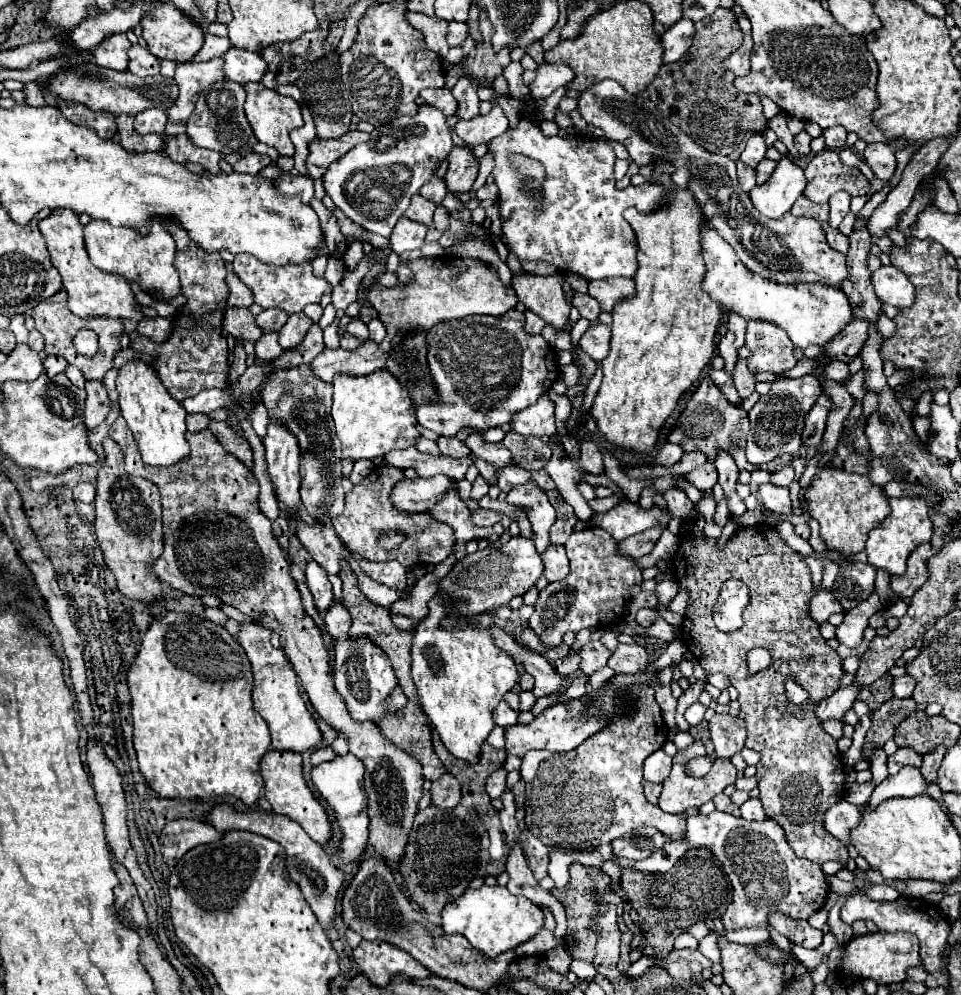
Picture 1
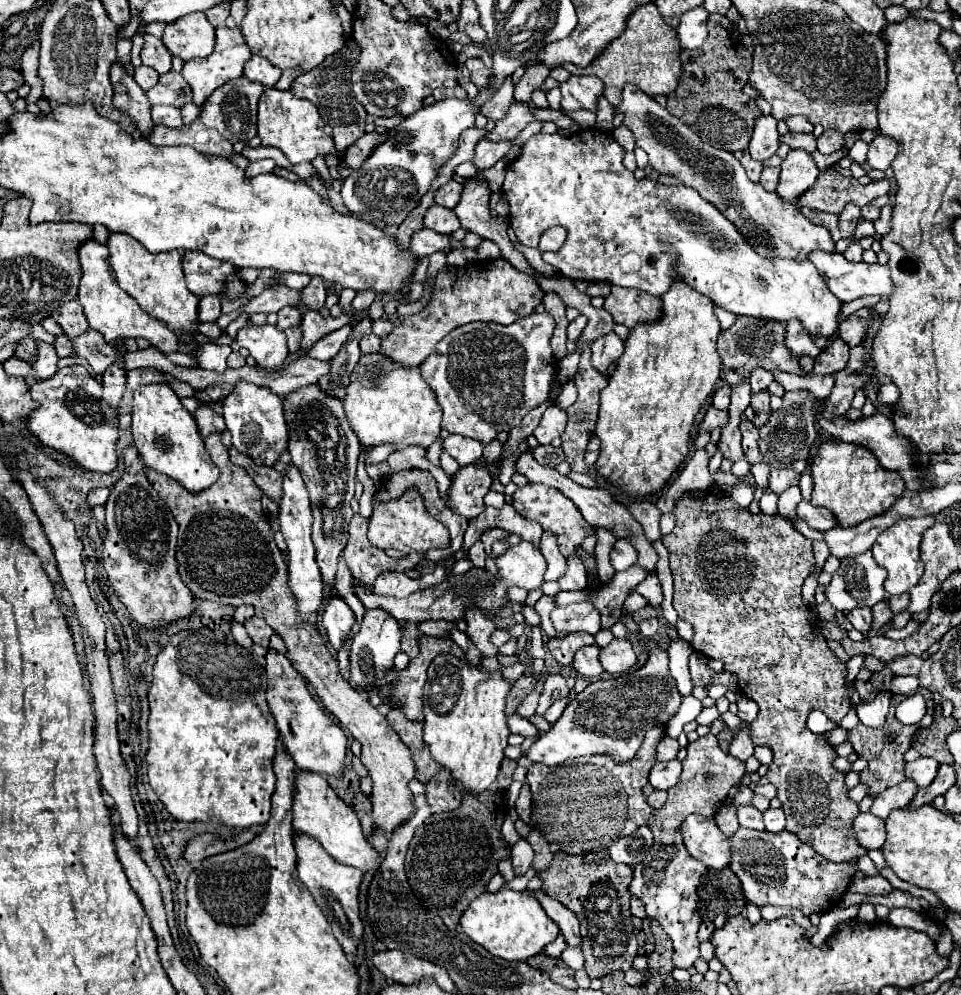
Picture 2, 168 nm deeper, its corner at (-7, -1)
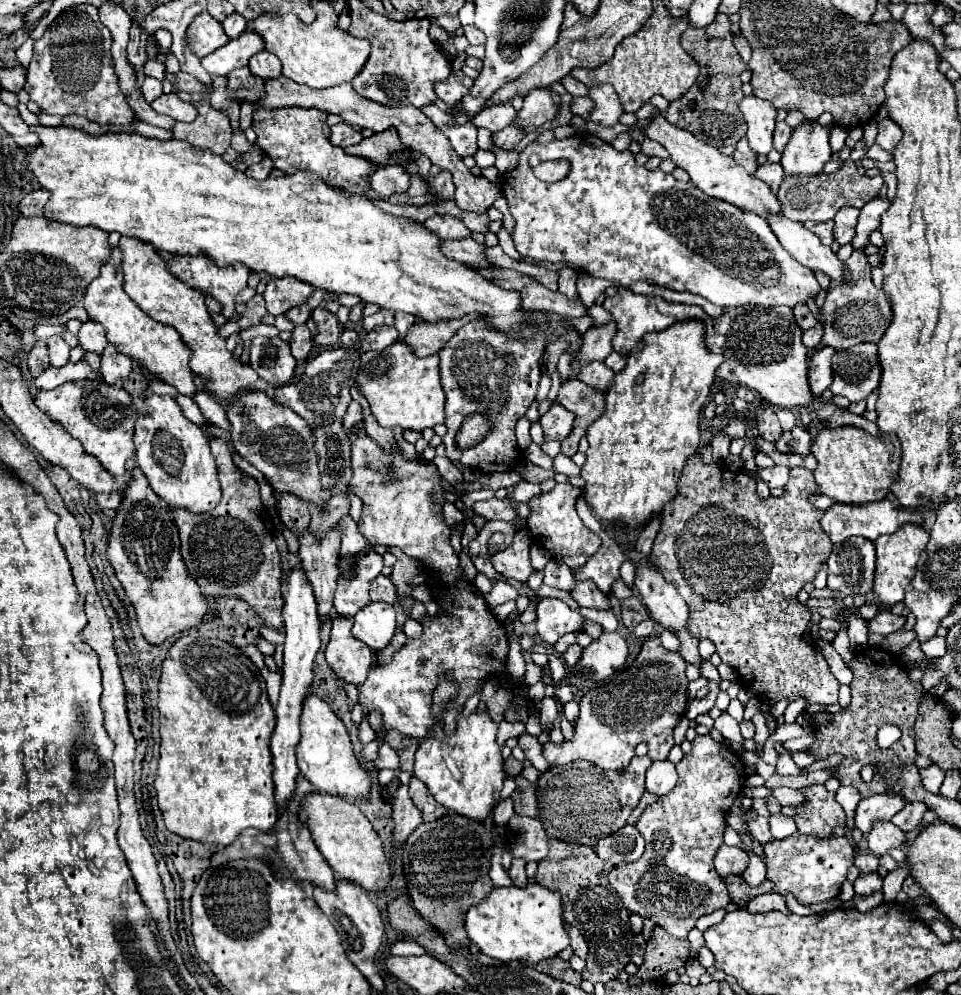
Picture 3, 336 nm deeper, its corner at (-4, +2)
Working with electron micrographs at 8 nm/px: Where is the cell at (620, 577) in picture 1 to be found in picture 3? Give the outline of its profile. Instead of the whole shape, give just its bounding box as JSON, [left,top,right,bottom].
[536,598,586,644]

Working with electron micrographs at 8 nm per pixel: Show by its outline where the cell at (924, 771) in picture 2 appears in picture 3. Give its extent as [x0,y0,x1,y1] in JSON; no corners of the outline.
[920,764,944,794]

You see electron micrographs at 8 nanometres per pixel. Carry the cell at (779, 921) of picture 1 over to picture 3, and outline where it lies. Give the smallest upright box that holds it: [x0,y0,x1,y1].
[746,892,790,914]

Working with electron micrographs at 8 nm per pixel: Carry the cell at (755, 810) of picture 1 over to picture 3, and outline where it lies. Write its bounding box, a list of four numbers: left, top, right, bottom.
[768,812,796,840]

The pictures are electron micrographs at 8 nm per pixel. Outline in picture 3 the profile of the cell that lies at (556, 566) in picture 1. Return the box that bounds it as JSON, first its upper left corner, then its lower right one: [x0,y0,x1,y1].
[570,580,610,610]

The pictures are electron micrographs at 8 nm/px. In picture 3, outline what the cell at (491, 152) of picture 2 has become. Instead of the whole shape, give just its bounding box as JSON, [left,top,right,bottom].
[492,126,524,150]

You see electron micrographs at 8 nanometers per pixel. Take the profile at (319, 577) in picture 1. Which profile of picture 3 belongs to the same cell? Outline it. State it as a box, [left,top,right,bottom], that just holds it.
[326,614,376,686]

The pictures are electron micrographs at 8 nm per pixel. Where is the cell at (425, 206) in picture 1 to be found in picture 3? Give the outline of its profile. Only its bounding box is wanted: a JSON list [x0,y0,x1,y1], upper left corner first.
[424,214,470,240]

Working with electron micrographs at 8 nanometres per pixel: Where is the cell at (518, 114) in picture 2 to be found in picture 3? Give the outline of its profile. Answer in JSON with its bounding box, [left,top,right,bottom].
[512,88,558,132]

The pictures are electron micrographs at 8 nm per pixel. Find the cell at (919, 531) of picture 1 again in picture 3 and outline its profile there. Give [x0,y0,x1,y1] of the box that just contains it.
[874,524,928,606]

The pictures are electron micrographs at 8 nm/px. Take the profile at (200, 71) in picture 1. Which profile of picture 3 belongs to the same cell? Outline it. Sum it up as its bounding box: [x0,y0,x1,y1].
[200,30,264,76]

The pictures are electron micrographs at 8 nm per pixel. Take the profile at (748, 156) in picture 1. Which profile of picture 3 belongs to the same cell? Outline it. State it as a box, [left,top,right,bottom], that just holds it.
[740,96,776,154]

